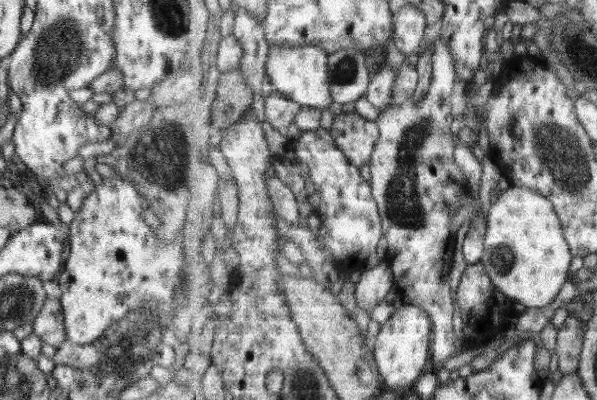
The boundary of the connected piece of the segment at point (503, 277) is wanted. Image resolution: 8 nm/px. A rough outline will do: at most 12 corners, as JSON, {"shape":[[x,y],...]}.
{"shape":[[509,187],[483,262],[528,308],[550,310],[577,257],[555,202]]}

